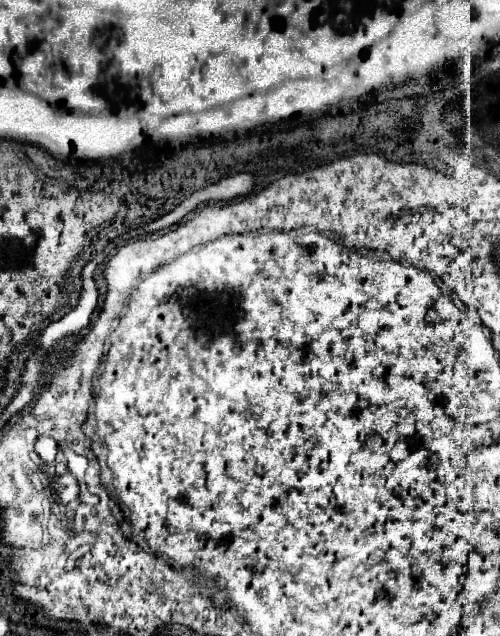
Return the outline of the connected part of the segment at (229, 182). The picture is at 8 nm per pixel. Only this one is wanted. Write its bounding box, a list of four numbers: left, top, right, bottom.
[144,172,256,234]

